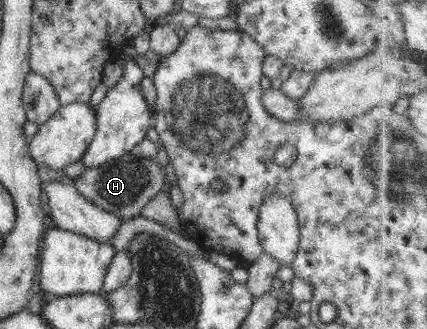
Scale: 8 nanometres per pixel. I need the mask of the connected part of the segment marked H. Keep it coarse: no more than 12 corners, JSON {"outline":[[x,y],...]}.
{"outline":[[130,152],[73,184],[96,207],[135,218],[174,187],[156,158]]}

